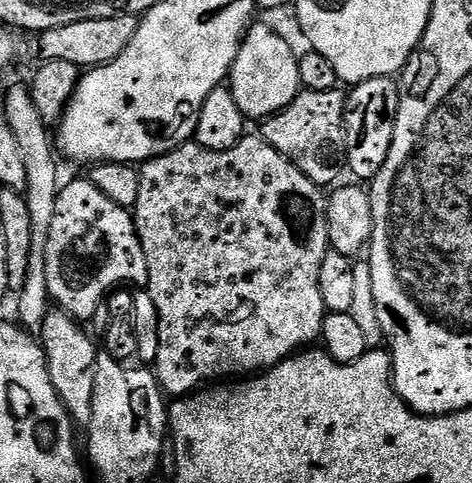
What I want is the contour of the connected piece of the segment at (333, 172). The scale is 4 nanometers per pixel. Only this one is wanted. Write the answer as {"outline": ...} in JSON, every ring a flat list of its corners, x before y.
{"outline":[[303,88,296,95,290,106,261,122,260,136,280,155,286,157,299,169,320,186,330,187,334,180,343,172,347,172,346,163,346,99,347,94,341,88,316,91]]}

